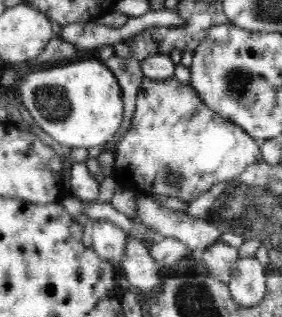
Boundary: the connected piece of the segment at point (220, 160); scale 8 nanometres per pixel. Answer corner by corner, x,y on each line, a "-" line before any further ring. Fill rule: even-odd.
175,77
161,81
144,78
137,93
137,105
130,127
121,133
120,139
115,143
113,176
119,187
124,189
177,197
191,202
213,185
229,181
243,173
249,165
261,161
259,142
239,125
225,120
209,108
189,84
179,82
-
169,173
180,175
180,182
173,186
167,180

